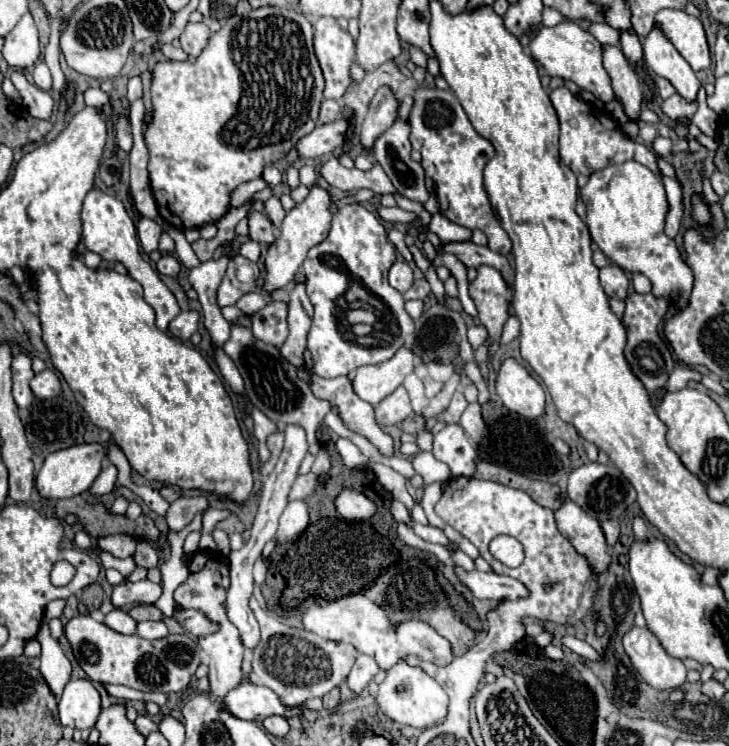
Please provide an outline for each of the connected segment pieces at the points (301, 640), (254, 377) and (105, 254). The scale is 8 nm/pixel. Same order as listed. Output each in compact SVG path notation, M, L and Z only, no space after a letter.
M255 600L251 602L251 606L255 608L257 620L261 624L261 640L253 648L253 670L249 674L251 684L271 688L275 694L279 694L279 698L283 698L283 704L303 704L309 698L325 696L349 676L351 664L359 654L355 648L351 648L351 644L323 640L313 632L303 632L299 628L287 626L261 612Z
M235 324L231 328L231 338L225 342L223 350L227 352L227 356L235 362L237 370L241 372L245 380L247 396L253 402L253 406L259 408L269 420L273 420L279 426L289 426L289 424L301 426L307 432L309 454L315 456L319 452L315 432L323 424L323 418L331 412L331 404L327 400L315 398L309 384L303 378L299 378L297 368L291 362L287 362L273 344L267 344L255 338L249 328Z
M91 190L85 200L83 200L83 210L81 210L81 222L83 222L83 242L85 242L85 248L99 254L103 260L117 260L121 262L129 276L135 278L143 290L145 290L145 302L155 310L157 314L157 328L159 330L167 330L169 322L181 312L179 310L179 304L175 300L175 296L171 294L171 290L165 286L165 282L159 278L159 274L151 268L151 264L141 256L139 252L139 240L137 240L137 232L135 232L135 224L133 220L129 218L125 206L101 192L101 190Z

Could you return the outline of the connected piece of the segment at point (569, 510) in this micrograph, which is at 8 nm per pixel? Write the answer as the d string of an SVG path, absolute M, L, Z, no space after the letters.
M567 498L563 500L563 506L555 512L555 518L559 532L567 536L573 548L589 562L593 574L601 576L611 564L611 554L599 522L587 516L577 504Z

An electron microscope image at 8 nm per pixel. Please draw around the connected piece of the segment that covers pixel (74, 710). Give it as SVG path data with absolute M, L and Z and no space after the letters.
M69 680L59 700L59 720L73 730L91 728L97 722L101 698L93 682Z

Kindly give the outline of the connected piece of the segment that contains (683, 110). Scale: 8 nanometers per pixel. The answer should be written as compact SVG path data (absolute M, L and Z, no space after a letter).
M673 94L673 96L669 96L669 98L663 102L661 108L663 108L665 116L669 116L671 120L681 118L681 116L691 118L691 116L697 112L697 100L685 100L683 96Z

